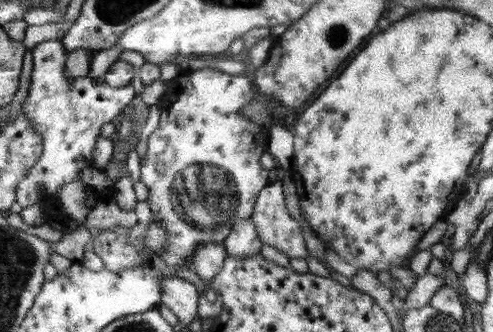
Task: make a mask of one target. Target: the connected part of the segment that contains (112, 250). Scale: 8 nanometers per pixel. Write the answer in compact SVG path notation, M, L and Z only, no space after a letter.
M137 201L134 211L138 216L138 221L133 228L130 228L127 235L117 234L110 229L101 229L101 233L93 236L92 242L90 243L97 256L100 256L106 264L105 269L111 272L133 270L139 267L143 268L143 264L148 263L148 261L144 261L143 257L141 257L140 250L143 250L146 246L144 232L151 222L153 216L152 210L148 201Z

